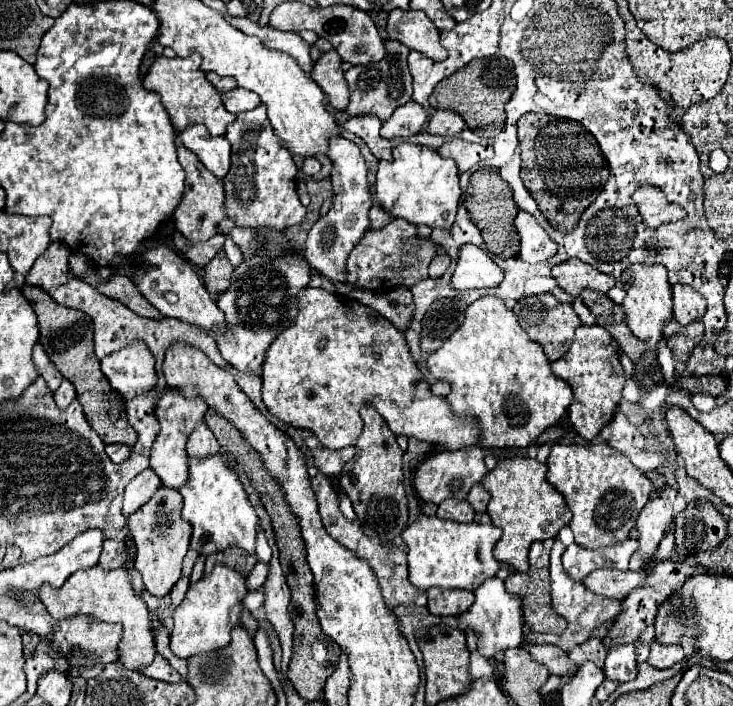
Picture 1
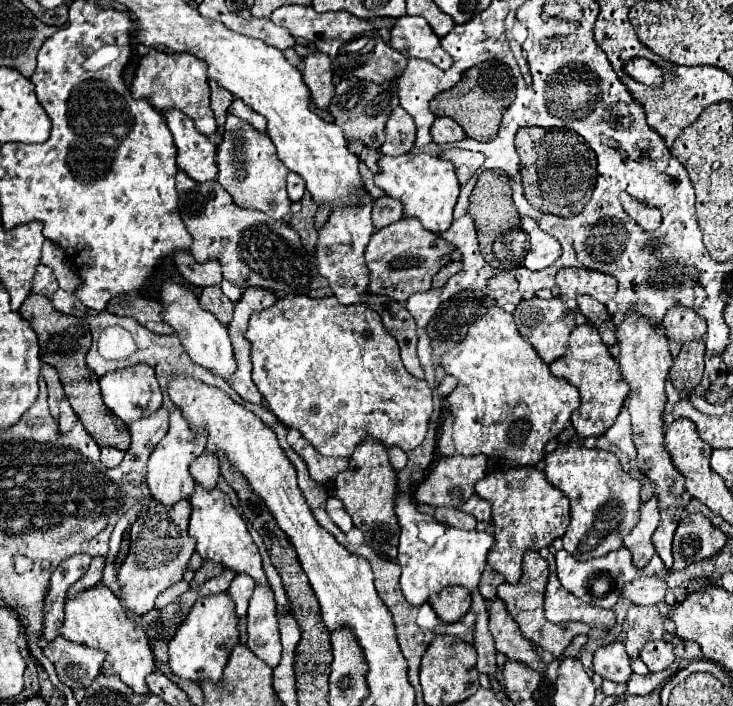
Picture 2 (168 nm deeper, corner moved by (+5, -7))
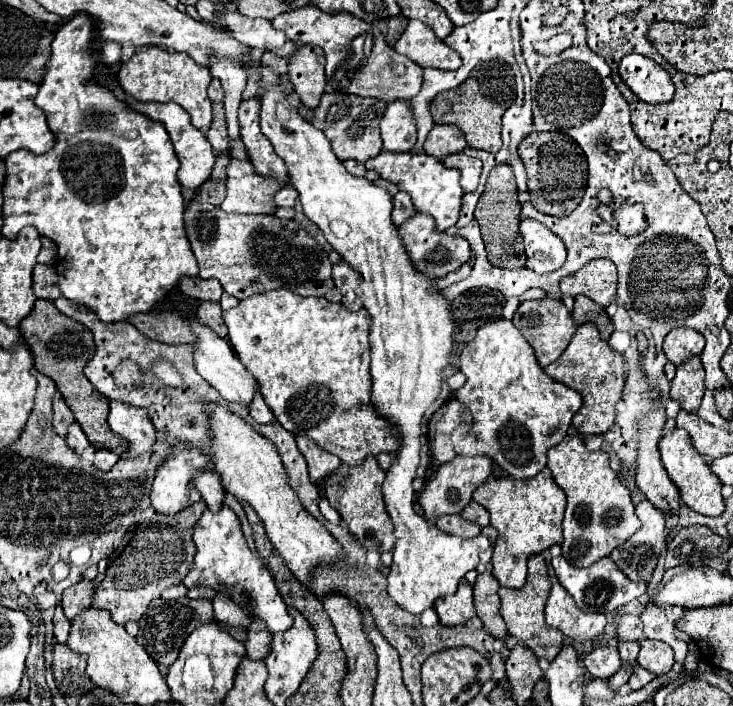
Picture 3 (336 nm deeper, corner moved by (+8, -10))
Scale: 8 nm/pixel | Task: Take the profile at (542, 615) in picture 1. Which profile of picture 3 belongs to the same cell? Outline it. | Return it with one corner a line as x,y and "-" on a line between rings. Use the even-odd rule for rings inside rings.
541,554
529,558
529,572
527,572
527,582
521,590
509,590
509,588
499,588
499,598
501,598
501,616
507,624
507,632
515,636
521,644
531,648
539,658
547,658
549,662
557,656
557,652
563,648
563,634
557,628
551,628
545,624
543,618
543,608
551,592
551,580
547,576
547,564

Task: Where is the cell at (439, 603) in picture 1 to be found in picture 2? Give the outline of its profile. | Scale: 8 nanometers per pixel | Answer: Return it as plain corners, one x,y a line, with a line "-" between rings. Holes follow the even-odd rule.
448,587
448,589
444,589
438,595
432,595
428,599
432,609
436,611
436,615
444,623
460,621
468,613
470,601
472,601
470,593
466,589
460,589
460,587

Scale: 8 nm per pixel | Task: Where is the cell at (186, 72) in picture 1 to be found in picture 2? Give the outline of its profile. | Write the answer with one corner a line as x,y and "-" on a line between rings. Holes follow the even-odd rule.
152,49
148,55
144,55
138,63
136,77
130,87
132,95
136,99
148,99
160,113
168,113
172,109
180,109
184,115
188,115
196,129
210,137
216,131
216,119
210,109
210,87
206,79
206,65
192,57
190,53
162,53

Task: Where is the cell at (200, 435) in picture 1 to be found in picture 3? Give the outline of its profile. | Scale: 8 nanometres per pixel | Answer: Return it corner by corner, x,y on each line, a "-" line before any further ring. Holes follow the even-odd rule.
203,472
201,476
197,476
195,480
197,490
203,496
203,502
207,504
207,508
211,512
217,512
223,506
223,496
225,496
225,488
221,484
221,476
217,476
217,472

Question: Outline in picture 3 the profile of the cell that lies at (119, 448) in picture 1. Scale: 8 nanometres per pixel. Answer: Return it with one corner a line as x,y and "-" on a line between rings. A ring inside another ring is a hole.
97,450
97,452
95,452
95,462
93,462
93,466
105,472
105,470
111,470
111,468
117,464
117,460
119,460
117,454
113,454
113,452
109,452
109,450

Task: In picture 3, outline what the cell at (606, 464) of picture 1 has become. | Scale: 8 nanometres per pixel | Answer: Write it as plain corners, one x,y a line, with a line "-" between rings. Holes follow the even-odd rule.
565,436
565,440
561,440
557,446
549,448
547,452
547,466
553,472
553,480
557,482
557,486
561,486
567,494
567,510
565,510
565,518
563,518
563,558
571,564
571,566
591,566
597,560
609,556
619,544
625,542
625,538
629,538
631,534
635,534
641,528
639,518
635,516
635,506
631,502
631,494
627,490
625,484
619,482
617,474
609,468
609,456
603,450
597,452
589,452
585,442
577,436

